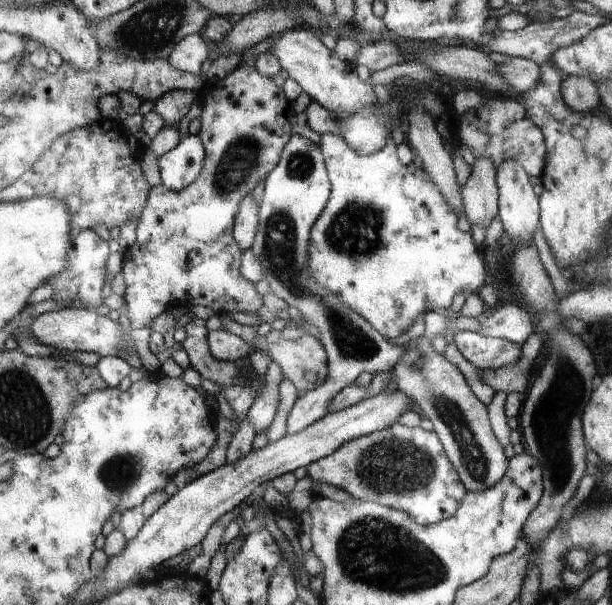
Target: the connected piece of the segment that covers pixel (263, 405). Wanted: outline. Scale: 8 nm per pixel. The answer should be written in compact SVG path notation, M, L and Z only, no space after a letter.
M271 361L265 378L265 392L256 397L255 405L249 409L246 415L246 419L253 425L257 433L267 432L269 425L275 419L279 406L279 383L283 379L279 364Z

